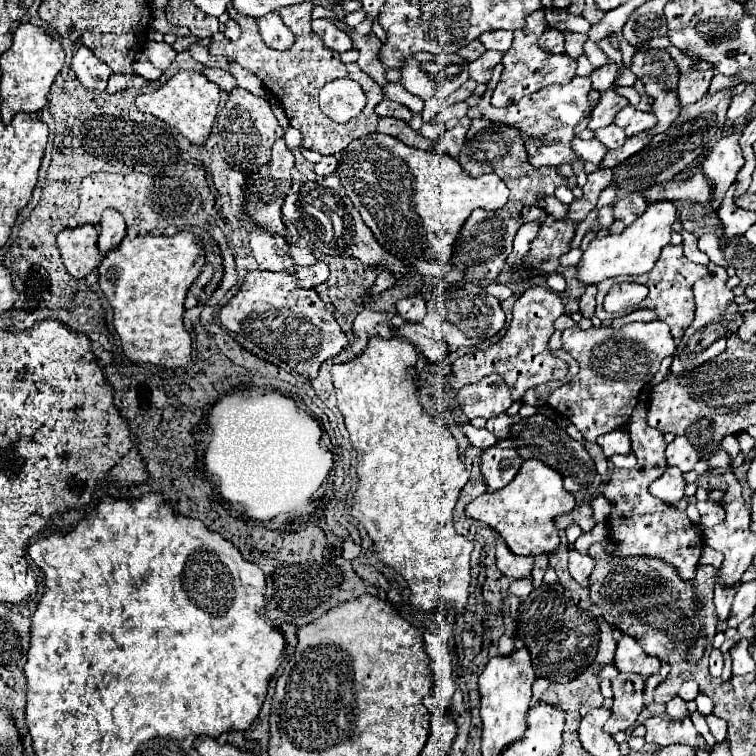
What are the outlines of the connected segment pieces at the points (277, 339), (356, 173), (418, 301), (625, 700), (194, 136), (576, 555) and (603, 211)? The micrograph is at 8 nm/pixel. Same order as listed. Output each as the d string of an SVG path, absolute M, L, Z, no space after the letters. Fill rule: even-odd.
M248 270L246 282L238 288L236 296L220 308L220 322L306 378L316 378L320 364L348 346L344 332L322 298L314 290L300 288L298 276L290 272Z
M372 132L362 138L356 138L350 142L342 154L336 154L338 168L336 174L340 176L340 182L354 202L356 210L362 214L362 220L372 230L374 238L398 260L436 260L442 254L442 260L436 260L440 264L450 266L450 252L454 246L454 236L458 234L458 228L464 224L466 216L474 208L484 210L496 210L502 208L508 200L508 188L496 174L486 174L480 178L470 178L448 154L440 154L436 150L416 150L406 146L404 142L396 140L394 136Z
M420 296L400 298L396 302L396 310L408 322L420 322L424 318L424 314L426 314L426 306L424 306L424 300Z
M620 672L612 678L612 716L604 724L608 734L616 734L620 730L630 730L644 708L644 678L638 674L624 674Z
M182 70L182 72L174 74L158 90L140 94L136 98L136 106L142 112L164 120L170 128L176 128L184 138L188 138L196 146L204 144L210 138L210 128L216 118L218 102L220 102L220 88L216 84L212 84L210 80L202 78L202 74L194 72L194 70Z
M570 550L570 574L576 582L584 582L594 568L594 560L588 554L580 554L578 550Z
M612 204L600 208L600 212L598 212L598 228L610 228L612 222L614 222L614 216L612 216Z

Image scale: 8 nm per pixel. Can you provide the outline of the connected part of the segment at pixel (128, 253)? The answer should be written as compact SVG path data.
M178 232L174 236L136 236L124 238L118 248L110 250L100 268L98 282L100 288L114 310L114 330L122 340L122 348L132 362L150 362L164 368L180 368L190 362L192 340L184 330L184 298L190 284L196 280L204 266L204 252L200 242L192 232Z

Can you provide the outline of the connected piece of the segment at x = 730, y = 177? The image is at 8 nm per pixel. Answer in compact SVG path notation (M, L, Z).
M742 128L734 130L730 136L722 136L702 164L704 174L710 176L710 180L714 180L714 186L716 186L714 200L712 200L714 210L720 206L726 190L732 186L738 170L744 166L744 156L738 144L740 136L742 136Z

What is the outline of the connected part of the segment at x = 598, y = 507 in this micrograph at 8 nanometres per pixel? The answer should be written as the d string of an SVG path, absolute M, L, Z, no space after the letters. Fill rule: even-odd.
M600 494L600 496L596 496L590 504L592 504L592 508L594 508L592 518L594 518L596 522L606 522L606 520L610 518L610 514L612 514L612 502L610 502L608 498L604 498L604 496Z

